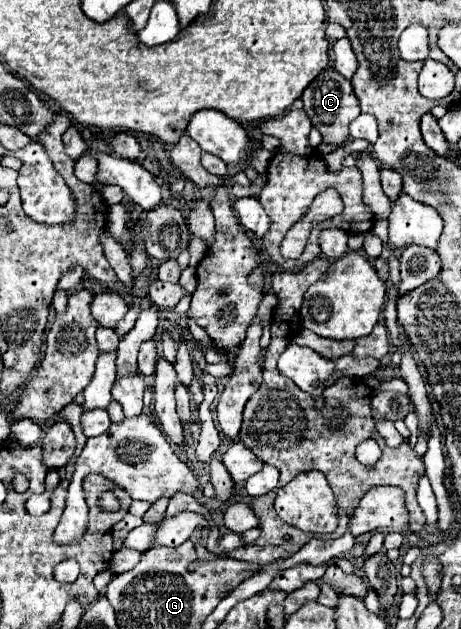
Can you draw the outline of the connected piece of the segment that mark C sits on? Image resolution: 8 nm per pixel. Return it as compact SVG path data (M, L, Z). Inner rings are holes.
M325 68L303 92L301 96L305 104L305 112L311 118L311 124L321 132L323 144L343 146L349 140L349 124L361 114L359 100L353 92L351 82L345 76L339 76L335 68Z

